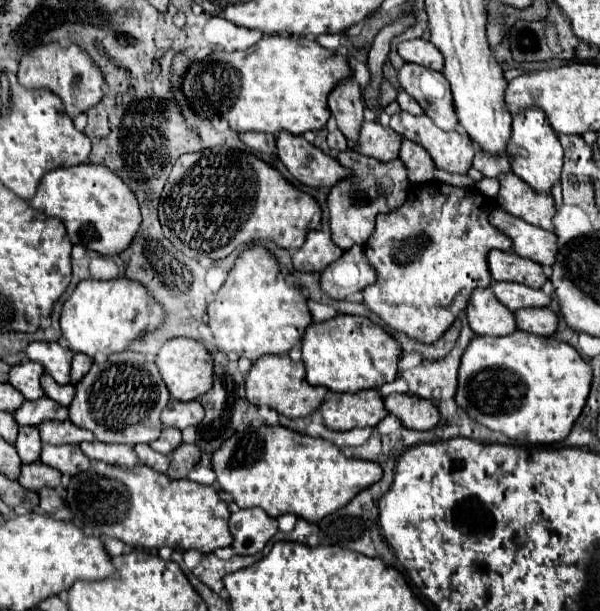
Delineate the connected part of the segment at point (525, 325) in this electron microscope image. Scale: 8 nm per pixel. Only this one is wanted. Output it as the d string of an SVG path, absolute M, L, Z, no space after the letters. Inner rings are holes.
M547 307L543 309L519 309L515 311L515 321L517 329L533 333L533 335L553 335L557 329L557 315L549 311Z

